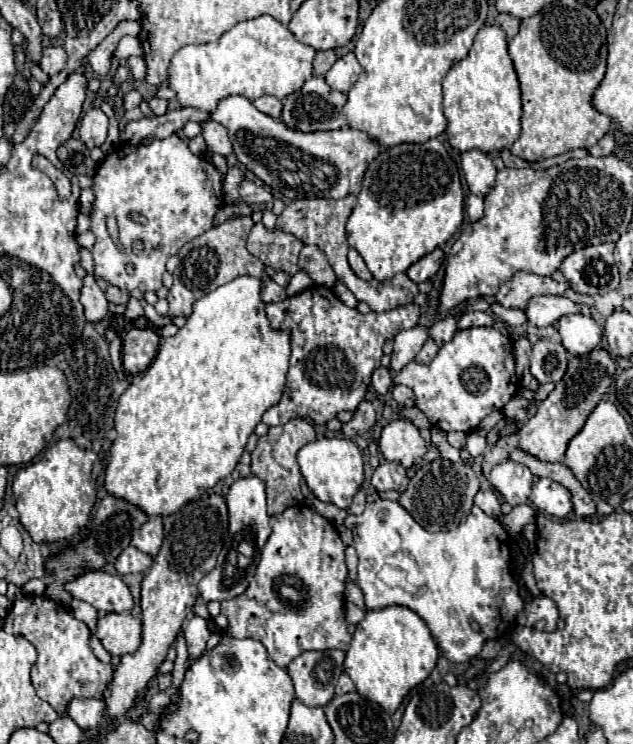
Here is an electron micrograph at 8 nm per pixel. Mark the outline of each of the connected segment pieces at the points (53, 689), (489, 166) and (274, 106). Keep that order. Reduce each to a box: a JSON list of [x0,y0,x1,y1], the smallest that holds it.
[[3,596,113,714],[461,150,495,196],[253,96,283,118]]

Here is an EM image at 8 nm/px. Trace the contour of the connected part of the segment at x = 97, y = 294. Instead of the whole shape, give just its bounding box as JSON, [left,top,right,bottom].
[81,274,107,322]

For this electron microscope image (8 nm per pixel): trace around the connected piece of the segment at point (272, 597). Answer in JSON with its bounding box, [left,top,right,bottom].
[221,506,351,668]

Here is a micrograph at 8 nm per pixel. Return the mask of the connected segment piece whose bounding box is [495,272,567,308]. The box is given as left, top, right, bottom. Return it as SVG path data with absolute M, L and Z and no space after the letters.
M517 272L511 280L499 286L497 302L505 308L523 308L531 296L541 294L563 294L567 290L565 282L555 282L545 276L535 276L529 272Z

